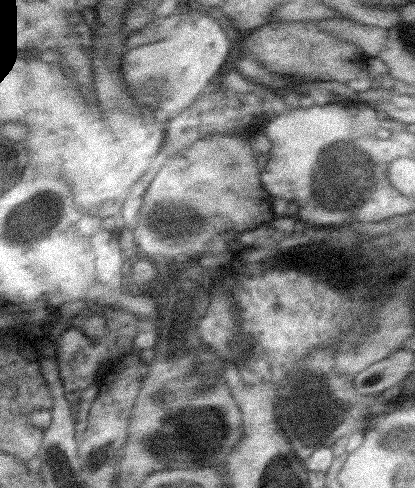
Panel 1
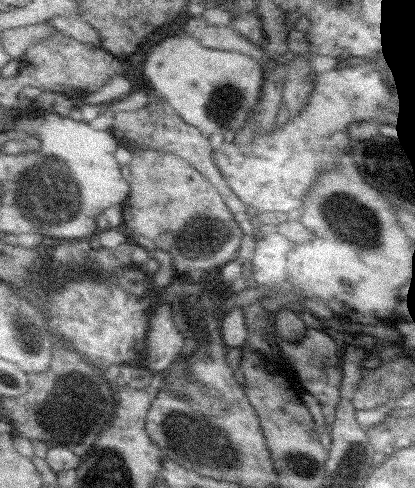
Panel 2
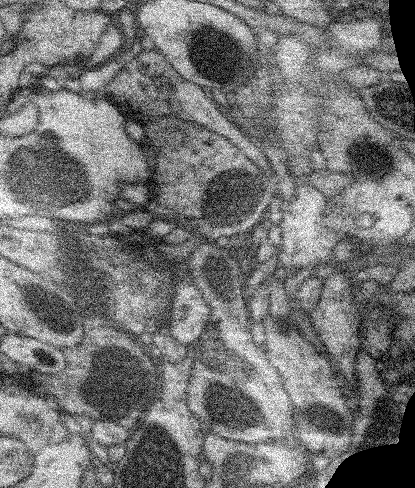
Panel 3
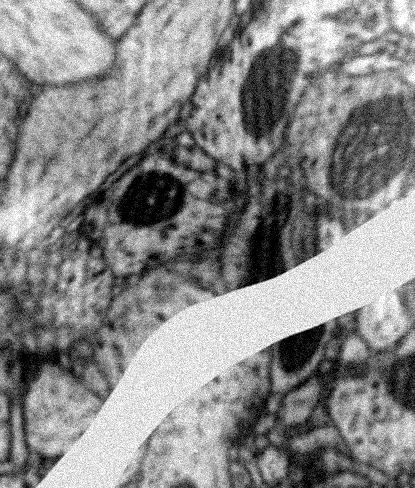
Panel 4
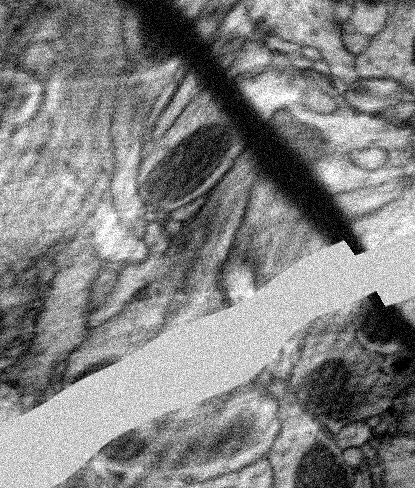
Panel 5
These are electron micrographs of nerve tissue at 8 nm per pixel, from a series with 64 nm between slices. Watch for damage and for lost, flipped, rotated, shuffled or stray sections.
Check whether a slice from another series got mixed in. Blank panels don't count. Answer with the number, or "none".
4

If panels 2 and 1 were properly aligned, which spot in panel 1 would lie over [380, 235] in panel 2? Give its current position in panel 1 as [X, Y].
[7, 228]

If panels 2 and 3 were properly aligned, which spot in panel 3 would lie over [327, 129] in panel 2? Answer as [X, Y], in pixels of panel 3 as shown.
[332, 77]

